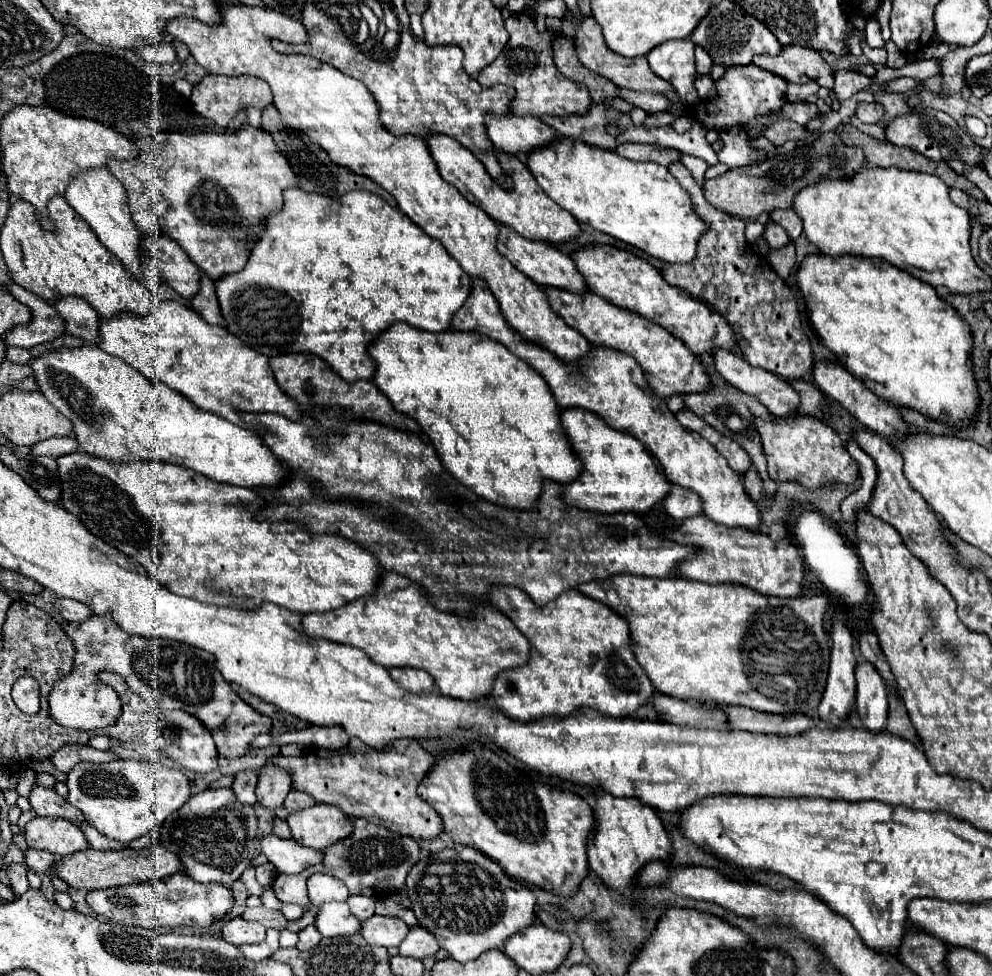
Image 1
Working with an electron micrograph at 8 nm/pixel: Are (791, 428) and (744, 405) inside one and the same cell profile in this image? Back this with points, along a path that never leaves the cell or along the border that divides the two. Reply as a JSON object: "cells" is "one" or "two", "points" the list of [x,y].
{"cells":"two","points":[[774,418],[772,422],[759,418],[755,419],[754,422],[761,436],[761,443],[763,444],[767,460],[768,474],[778,484]]}

